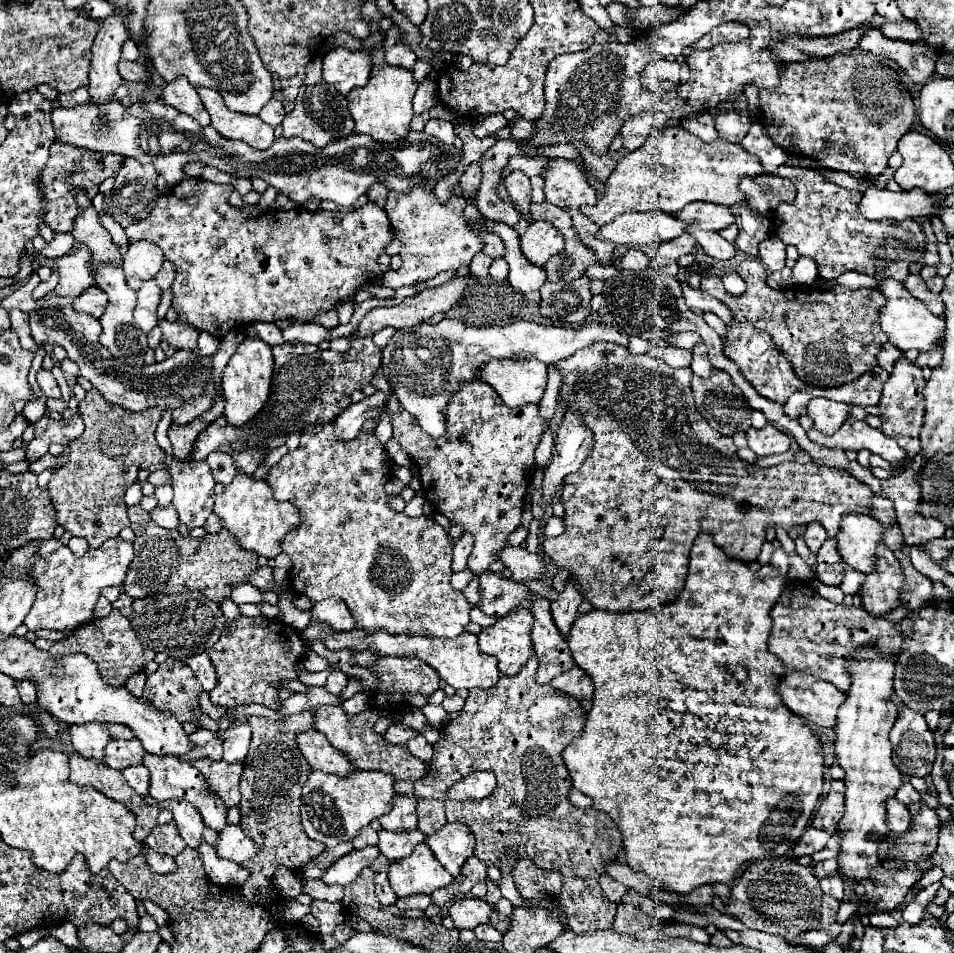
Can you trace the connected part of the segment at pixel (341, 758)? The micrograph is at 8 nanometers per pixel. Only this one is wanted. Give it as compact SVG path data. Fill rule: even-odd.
M316 729L300 733L298 745L312 769L320 769L324 773L334 773L338 777L348 777L352 771L356 771L352 761L344 753L336 751L328 743L328 739L324 739L324 735L320 735Z

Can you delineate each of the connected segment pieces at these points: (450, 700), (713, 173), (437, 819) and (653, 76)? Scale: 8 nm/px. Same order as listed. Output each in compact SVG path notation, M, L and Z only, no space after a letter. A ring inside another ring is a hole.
M452 695L452 697L446 697L442 701L442 707L448 711L448 713L460 713L462 707L464 707L464 699L458 697L458 695Z
M670 125L664 129L652 129L640 149L626 153L606 179L606 191L604 195L598 195L598 205L584 207L582 211L602 227L616 215L628 211L678 213L692 201L708 201L732 207L746 199L738 187L740 181L744 177L758 177L762 173L764 169L760 159L746 153L740 145L724 139L704 143L680 125Z
M416 797L418 805L418 829L424 831L424 835L434 835L436 831L440 831L440 827L446 825L446 817L444 817L444 803L436 801L436 799L420 799Z
M666 59L648 63L642 73L644 87L648 87L652 91L656 91L656 89L670 91L678 85L678 79L680 79L680 63L666 61Z

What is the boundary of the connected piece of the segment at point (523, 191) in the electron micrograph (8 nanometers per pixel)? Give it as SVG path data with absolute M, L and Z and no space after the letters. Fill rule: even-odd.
M514 171L504 179L504 185L518 211L528 211L530 205L530 179L522 171Z

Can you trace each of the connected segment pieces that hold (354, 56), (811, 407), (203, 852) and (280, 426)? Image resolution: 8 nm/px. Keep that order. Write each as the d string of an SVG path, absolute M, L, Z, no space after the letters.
M338 47L324 57L322 77L326 83L334 85L342 95L348 95L354 87L366 85L370 69L372 61L366 51L352 53L344 47Z
M818 397L818 399L810 399L806 411L812 417L816 429L820 429L826 435L832 435L836 427L840 427L848 419L850 405Z
M204 839L198 847L198 853L200 853L200 859L204 863L206 875L212 883L216 883L216 885L242 885L242 883L246 883L250 873L246 869L242 869L240 865L234 865L232 861L220 859L214 853L214 847L208 845Z
M352 337L350 343L352 349L344 355L322 351L316 345L304 343L282 343L272 347L274 381L264 411L240 429L228 425L224 417L218 417L196 437L192 455L188 459L204 461L212 451L224 451L234 459L238 471L252 475L268 451L284 445L288 433L300 433L308 423L330 423L340 411L344 411L344 407L350 405L350 396L356 389L370 384L376 367L380 367L382 351L374 345L372 337Z

